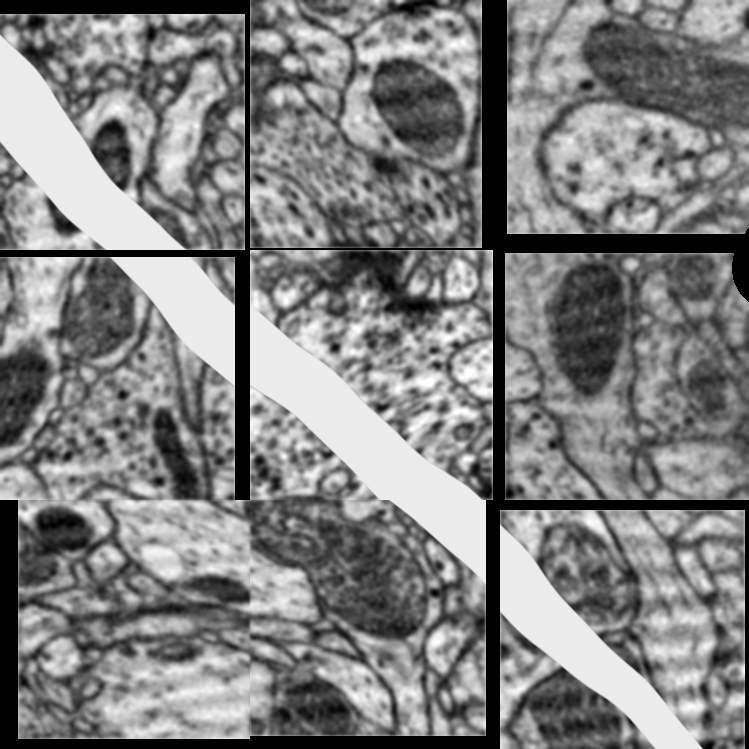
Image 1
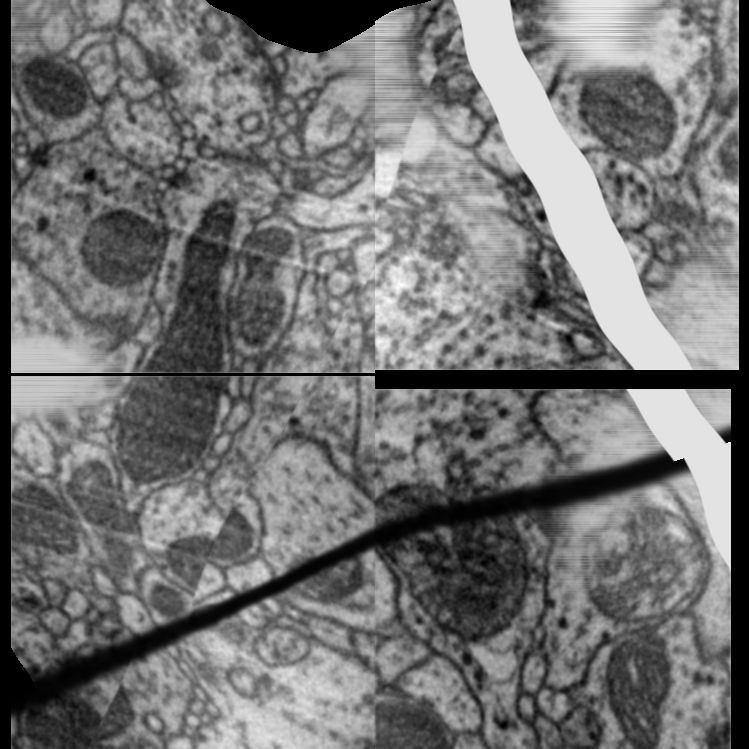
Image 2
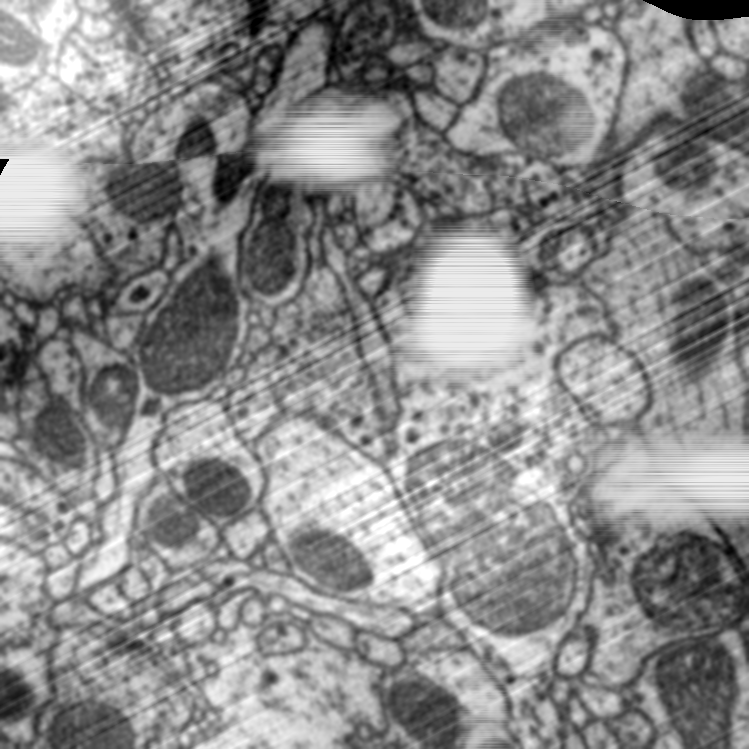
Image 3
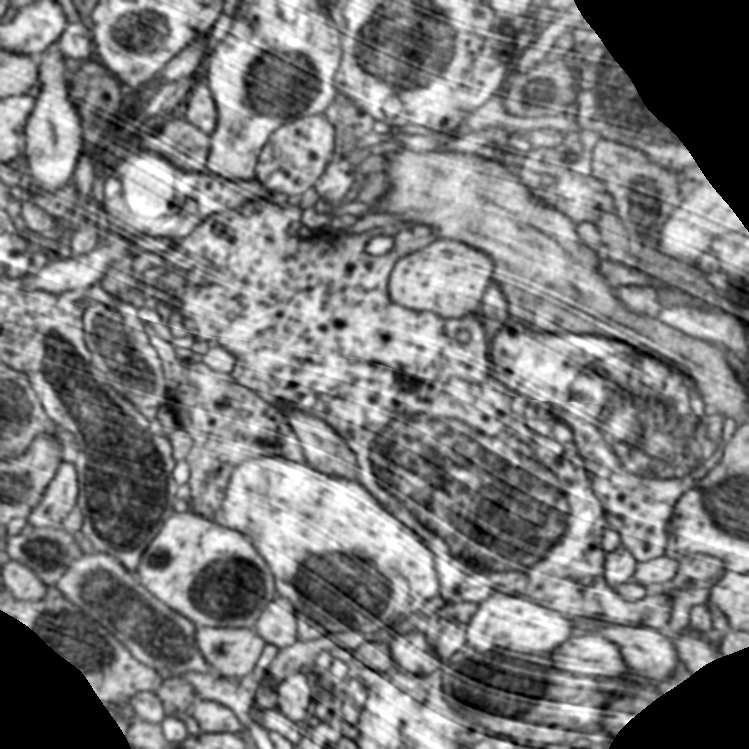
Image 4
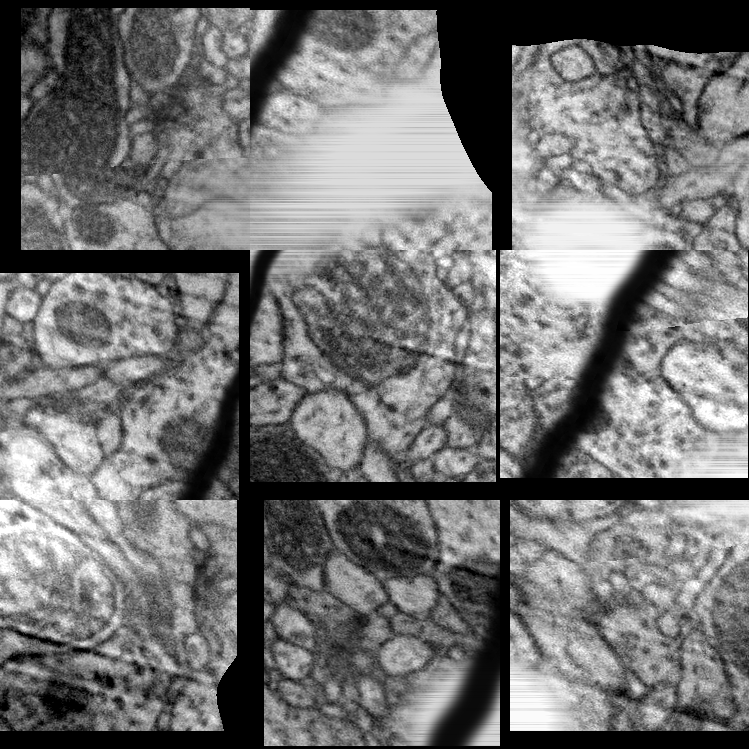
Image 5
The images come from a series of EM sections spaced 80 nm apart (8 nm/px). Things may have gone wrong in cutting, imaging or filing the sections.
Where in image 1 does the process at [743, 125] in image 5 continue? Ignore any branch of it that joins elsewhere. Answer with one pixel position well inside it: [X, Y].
[181, 128]

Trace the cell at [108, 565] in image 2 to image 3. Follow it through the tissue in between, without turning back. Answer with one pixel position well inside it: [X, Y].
[108, 383]

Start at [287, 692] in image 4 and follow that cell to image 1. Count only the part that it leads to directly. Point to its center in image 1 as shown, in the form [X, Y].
[59, 658]

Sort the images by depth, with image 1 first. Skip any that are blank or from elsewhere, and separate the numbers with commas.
1, 3, 2, 4, 5

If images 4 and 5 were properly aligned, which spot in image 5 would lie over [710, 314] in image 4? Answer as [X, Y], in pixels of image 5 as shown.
[171, 569]

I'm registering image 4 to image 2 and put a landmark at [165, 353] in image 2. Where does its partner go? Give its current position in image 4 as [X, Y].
[90, 450]

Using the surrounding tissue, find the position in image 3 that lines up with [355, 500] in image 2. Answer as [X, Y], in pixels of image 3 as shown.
[365, 467]

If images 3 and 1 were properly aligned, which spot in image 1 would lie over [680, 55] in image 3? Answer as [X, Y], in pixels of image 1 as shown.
[590, 15]

